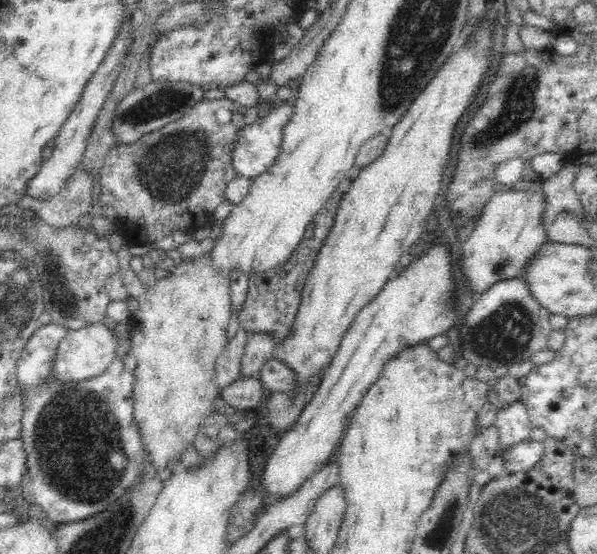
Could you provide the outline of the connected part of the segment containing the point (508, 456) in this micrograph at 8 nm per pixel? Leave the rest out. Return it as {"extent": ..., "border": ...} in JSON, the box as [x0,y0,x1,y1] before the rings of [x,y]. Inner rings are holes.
{"extent":[501,440,544,472],"border":[[[524,440],[513,443],[501,451],[506,472],[523,472],[536,465],[544,451],[543,442]]]}

